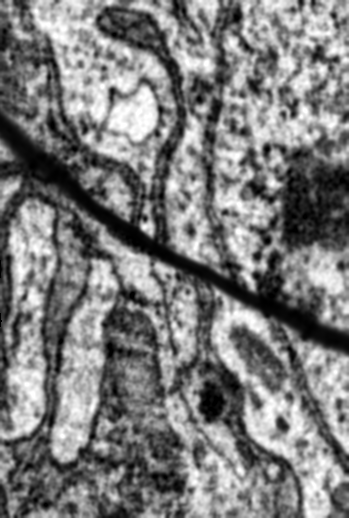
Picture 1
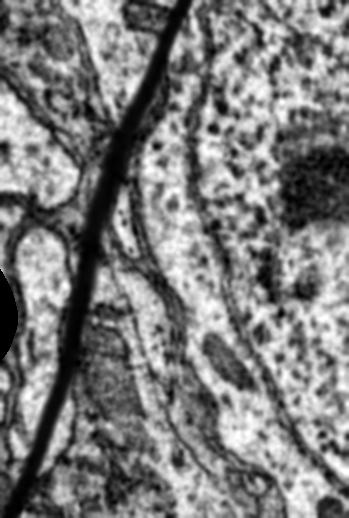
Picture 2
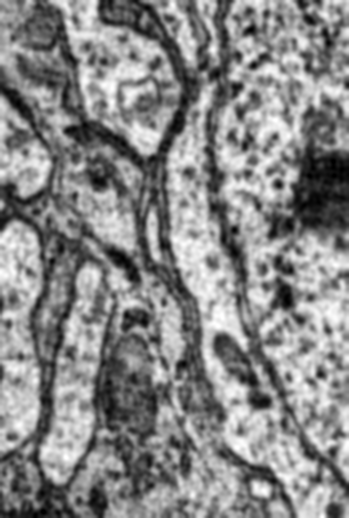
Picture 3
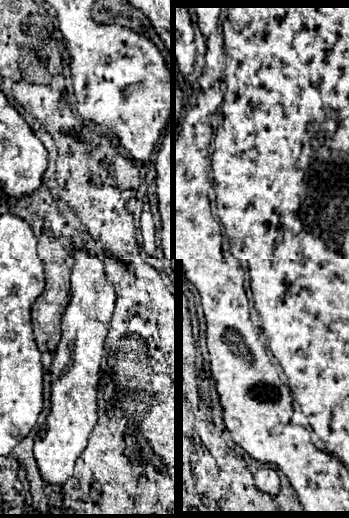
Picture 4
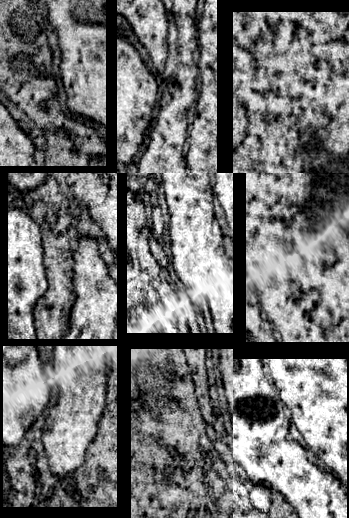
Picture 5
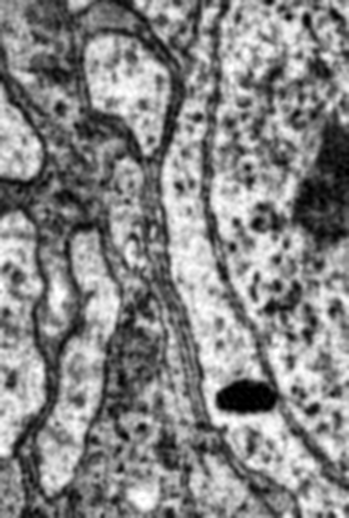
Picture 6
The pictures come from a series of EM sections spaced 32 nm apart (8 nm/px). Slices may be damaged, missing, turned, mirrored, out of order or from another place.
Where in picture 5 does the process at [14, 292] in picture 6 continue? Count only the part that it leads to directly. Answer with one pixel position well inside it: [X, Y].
[18, 274]

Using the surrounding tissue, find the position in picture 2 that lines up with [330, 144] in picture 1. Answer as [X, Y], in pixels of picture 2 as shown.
[325, 126]

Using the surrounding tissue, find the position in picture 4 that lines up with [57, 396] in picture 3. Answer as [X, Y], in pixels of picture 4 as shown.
[56, 392]

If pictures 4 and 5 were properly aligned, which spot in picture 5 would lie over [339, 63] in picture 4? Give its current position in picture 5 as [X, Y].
[331, 72]

